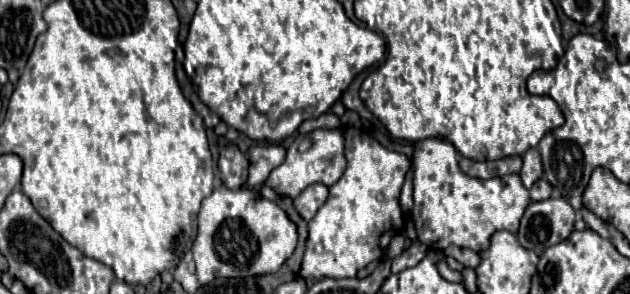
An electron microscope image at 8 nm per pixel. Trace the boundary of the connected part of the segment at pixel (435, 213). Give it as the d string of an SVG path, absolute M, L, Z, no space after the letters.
M424 139L424 141L418 141L414 145L414 207L412 207L412 219L414 219L414 225L416 225L416 233L418 233L418 239L426 245L426 247L432 247L432 249L446 249L448 245L458 245L458 247L468 247L472 251L484 251L488 247L488 241L492 237L492 233L496 231L510 231L510 233L516 233L518 231L518 225L520 225L520 217L524 215L526 207L530 205L530 193L528 189L524 189L520 177L516 173L508 175L508 177L492 177L492 179L476 179L476 177L470 177L466 175L460 165L458 165L458 151L454 149L454 145L446 139Z

